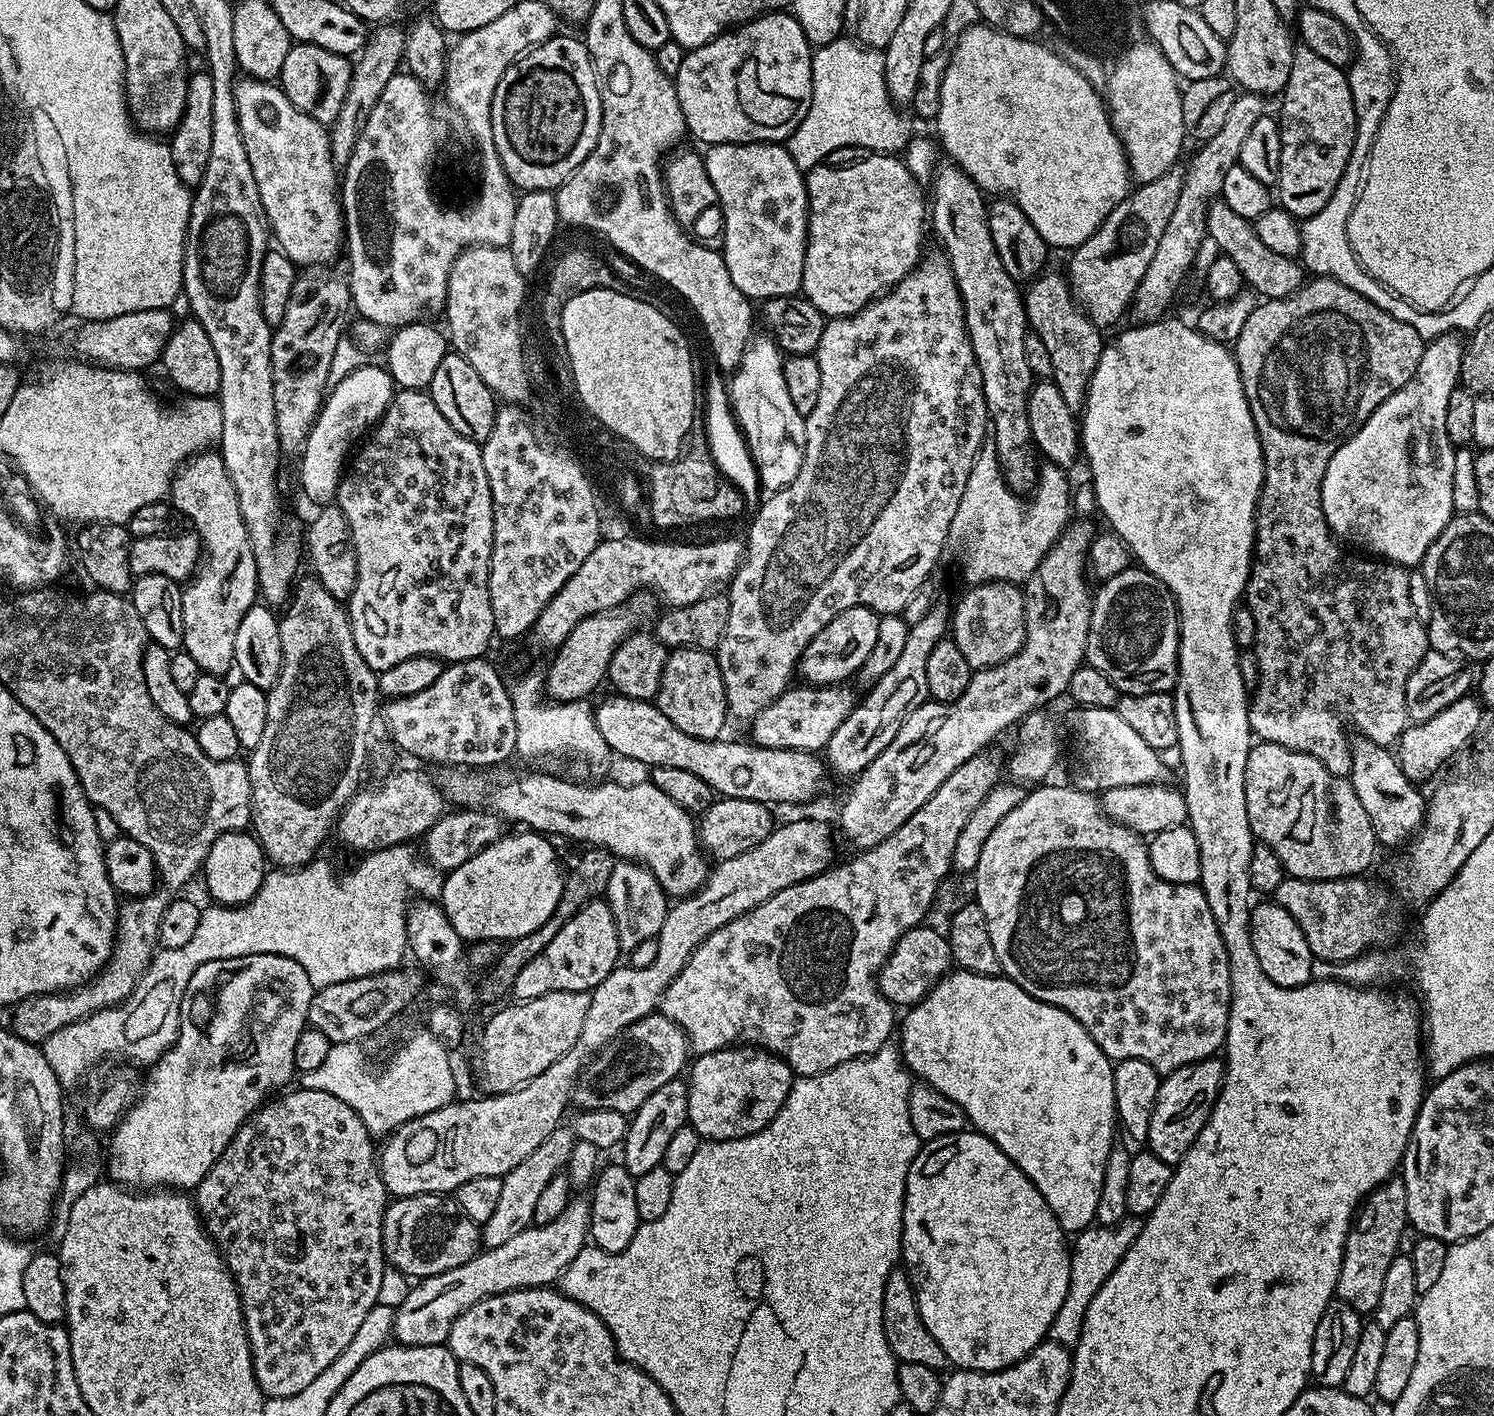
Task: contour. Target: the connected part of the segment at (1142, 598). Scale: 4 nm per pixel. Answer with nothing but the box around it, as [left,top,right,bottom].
[1087,566,1180,696]

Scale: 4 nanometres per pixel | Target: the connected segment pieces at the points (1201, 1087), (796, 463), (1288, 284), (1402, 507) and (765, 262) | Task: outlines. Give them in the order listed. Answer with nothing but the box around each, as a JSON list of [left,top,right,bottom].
[[1146,1058,1224,1166],[730,335,806,493],[1204,198,1306,300],[1322,334,1465,566],[703,143,808,302]]

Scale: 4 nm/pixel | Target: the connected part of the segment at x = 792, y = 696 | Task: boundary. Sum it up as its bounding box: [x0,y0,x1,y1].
[750,686,854,753]

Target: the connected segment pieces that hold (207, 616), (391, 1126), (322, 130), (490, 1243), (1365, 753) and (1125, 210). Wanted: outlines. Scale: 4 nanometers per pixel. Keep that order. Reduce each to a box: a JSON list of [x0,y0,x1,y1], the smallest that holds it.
[[170,451,258,676],[303,1030,456,1138],[234,79,346,269],[482,1126,577,1248],[1352,738,1426,845],[1066,166,1185,324]]

